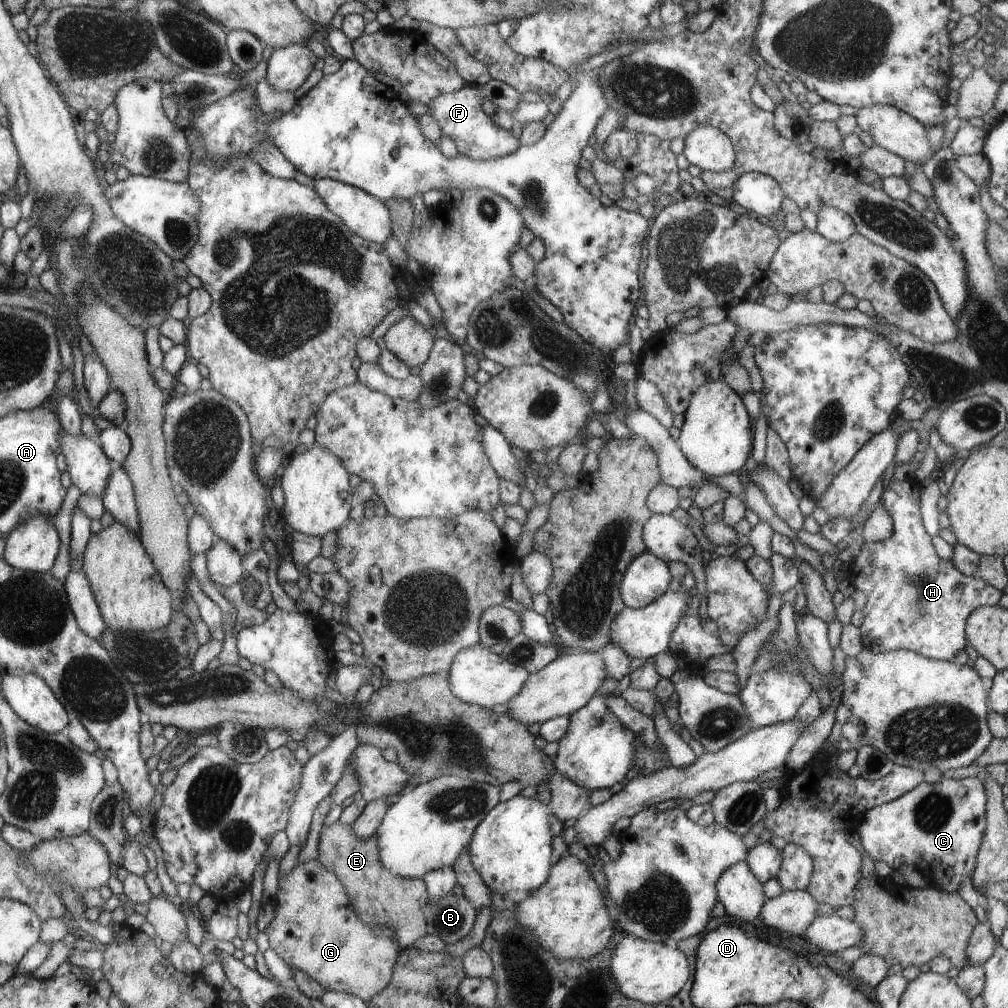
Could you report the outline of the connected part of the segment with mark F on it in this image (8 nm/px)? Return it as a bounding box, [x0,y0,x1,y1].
[426,85,521,161]

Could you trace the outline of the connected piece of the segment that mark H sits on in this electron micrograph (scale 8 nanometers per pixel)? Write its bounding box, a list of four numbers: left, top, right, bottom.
[848,477,1004,661]

